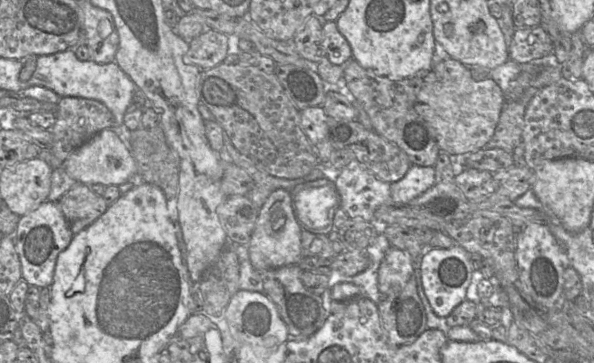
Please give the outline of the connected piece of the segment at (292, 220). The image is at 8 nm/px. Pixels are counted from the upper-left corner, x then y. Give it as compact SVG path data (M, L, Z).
M284 189L273 191L259 210L254 231L248 244L248 253L253 268L258 272L289 265L297 265L301 259L302 228L294 215L290 192Z

